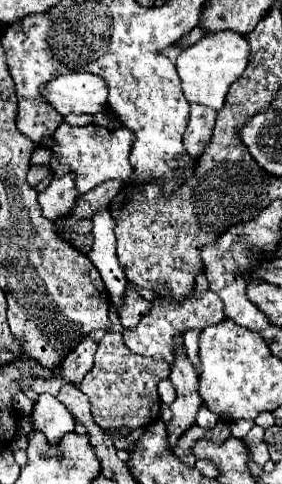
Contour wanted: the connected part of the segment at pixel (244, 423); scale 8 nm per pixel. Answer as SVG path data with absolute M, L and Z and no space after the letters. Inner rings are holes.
M239 420L231 424L231 434L242 439L253 427L254 422L249 420Z

